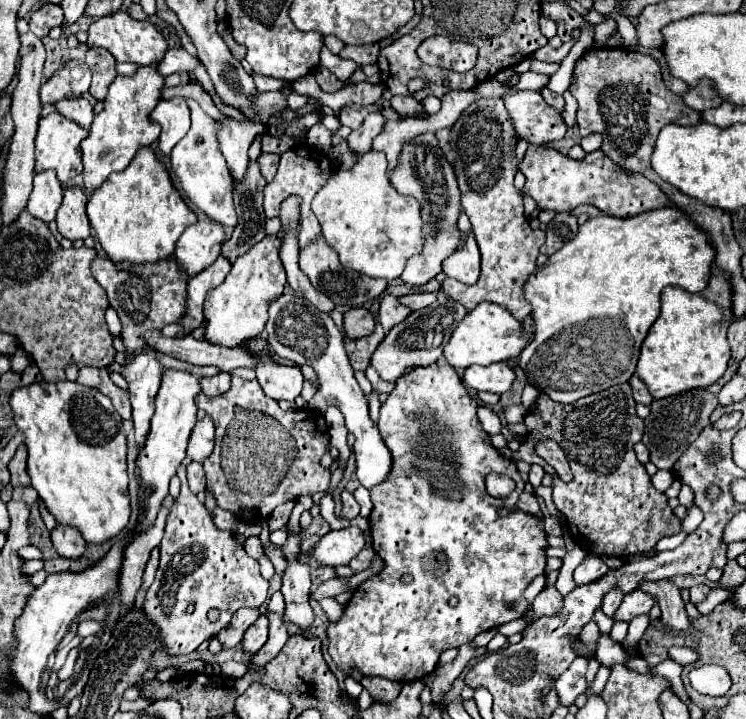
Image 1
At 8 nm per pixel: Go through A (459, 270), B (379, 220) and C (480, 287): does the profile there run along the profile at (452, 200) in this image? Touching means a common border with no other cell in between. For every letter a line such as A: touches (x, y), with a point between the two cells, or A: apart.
A: touches (451, 253)
B: touches (421, 218)
C: touches (452, 169)

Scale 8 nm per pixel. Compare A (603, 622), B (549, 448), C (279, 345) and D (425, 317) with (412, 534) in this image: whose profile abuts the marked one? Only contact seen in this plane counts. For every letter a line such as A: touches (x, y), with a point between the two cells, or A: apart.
A: apart
B: apart
C: touches (389, 452)
D: touches (417, 366)

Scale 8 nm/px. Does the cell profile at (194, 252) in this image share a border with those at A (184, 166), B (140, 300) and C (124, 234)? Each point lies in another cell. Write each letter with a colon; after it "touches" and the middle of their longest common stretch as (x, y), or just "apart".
A: touches (214, 221)
B: touches (180, 266)
C: touches (181, 234)

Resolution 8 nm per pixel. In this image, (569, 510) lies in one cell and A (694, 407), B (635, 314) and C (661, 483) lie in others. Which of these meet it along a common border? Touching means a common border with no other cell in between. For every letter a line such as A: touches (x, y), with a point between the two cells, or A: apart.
A: touches (643, 430)
B: touches (581, 397)
C: touches (655, 487)

